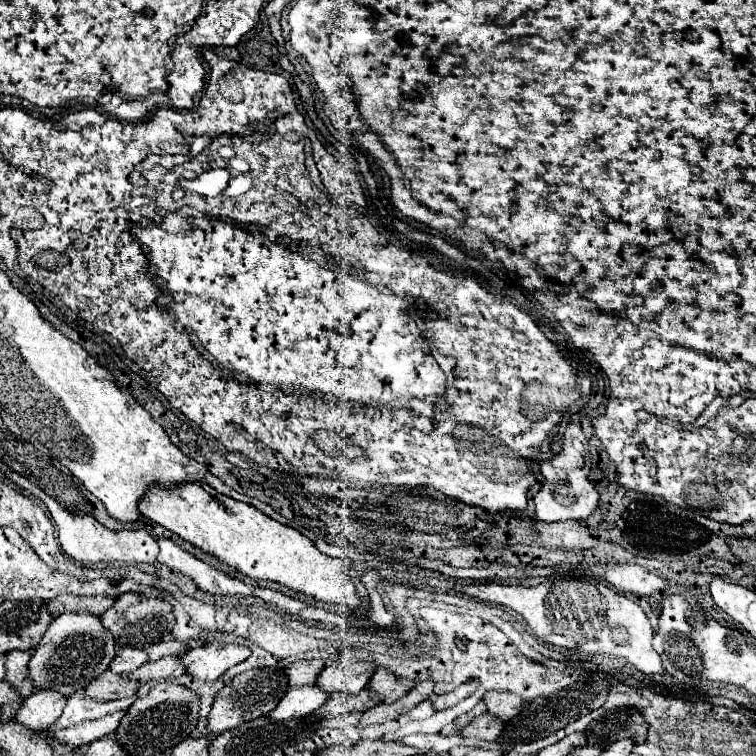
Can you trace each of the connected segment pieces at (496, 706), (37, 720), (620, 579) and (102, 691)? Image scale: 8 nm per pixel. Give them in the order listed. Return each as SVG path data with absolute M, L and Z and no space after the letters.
M488 691L484 693L484 703L492 715L500 717L500 721L508 721L522 711L522 699L510 693Z
M38 691L22 701L22 707L16 711L14 721L26 729L40 733L58 721L64 705L66 697L54 691Z
M628 563L628 565L602 565L600 573L616 589L626 591L626 593L636 593L642 597L654 595L654 593L664 591L668 587L666 579L662 579L654 573L648 573L646 569L632 565L632 563Z
M108 671L108 673L102 673L100 677L96 677L96 681L92 681L92 685L88 685L88 689L84 691L84 697L92 699L92 701L114 701L114 699L122 699L122 697L134 697L138 687L140 687L140 683L128 681L126 677Z

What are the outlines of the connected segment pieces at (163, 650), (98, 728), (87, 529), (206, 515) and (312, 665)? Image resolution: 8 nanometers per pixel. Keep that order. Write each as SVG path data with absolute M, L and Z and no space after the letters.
M164 639L164 641L156 643L156 645L150 645L146 649L146 653L148 653L150 661L156 661L156 659L162 659L162 657L168 657L168 655L174 655L174 657L182 655L188 649L190 649L188 643L180 643L180 641L174 641L174 639Z
M116 711L116 713L106 715L102 719L96 719L96 721L84 721L80 725L74 725L74 727L68 727L68 729L58 729L52 735L52 741L68 743L72 747L90 745L92 741L98 741L98 739L110 735L118 727L118 721L122 717L124 717L124 711Z
M52 501L52 519L58 529L58 539L64 553L82 565L94 563L122 563L122 565L138 565L138 563L154 563L158 557L158 543L146 529L136 531L110 531L102 523L98 523L92 515L74 515L64 509L58 501Z
M184 483L184 485L172 487L172 489L152 487L146 493L146 497L140 501L140 513L144 517L148 517L150 521L174 531L182 539L190 541L194 547L198 547L204 553L220 559L222 563L226 563L228 567L244 573L250 579L274 581L274 583L280 583L280 585L284 585L292 591L314 597L316 601L322 601L322 603L346 605L350 609L362 607L362 599L356 593L354 575L352 575L352 567L350 567L348 561L334 559L334 557L328 557L328 555L320 553L316 549L316 545L308 537L304 537L300 531L270 519L268 515L264 515L262 511L258 511L256 507L252 507L248 503L238 503L238 501L226 497L226 495L216 493L206 483Z
M312 659L312 661L296 661L292 665L286 667L286 677L288 677L288 685L294 687L304 687L304 685L312 685L316 681L316 675L320 673L320 669L324 667L322 659Z

